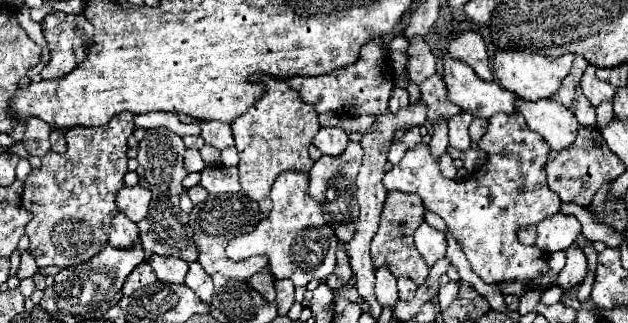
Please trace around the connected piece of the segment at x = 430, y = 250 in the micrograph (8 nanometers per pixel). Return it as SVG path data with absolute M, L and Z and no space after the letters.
M422 223L416 229L414 241L416 241L418 253L424 257L428 267L432 267L446 253L446 237L444 237L444 233L430 227L428 223Z

